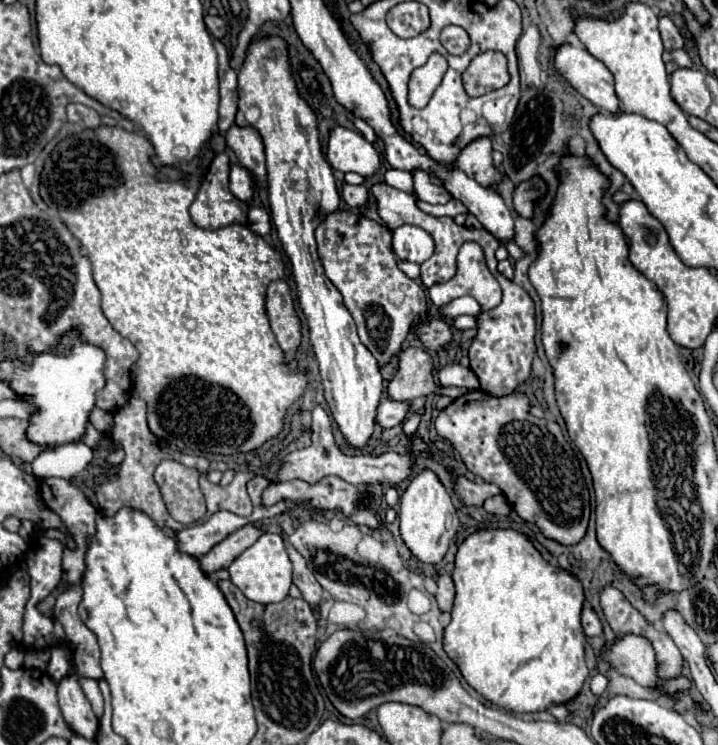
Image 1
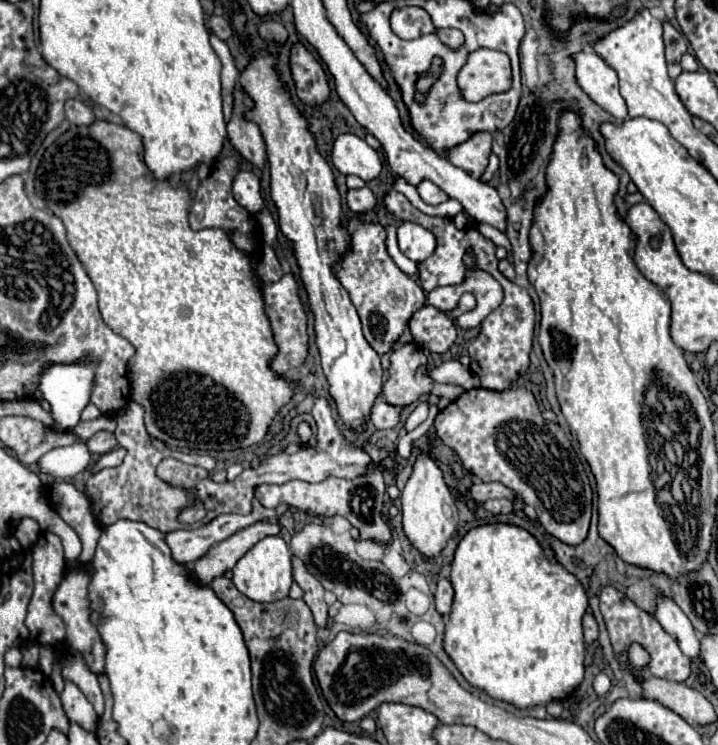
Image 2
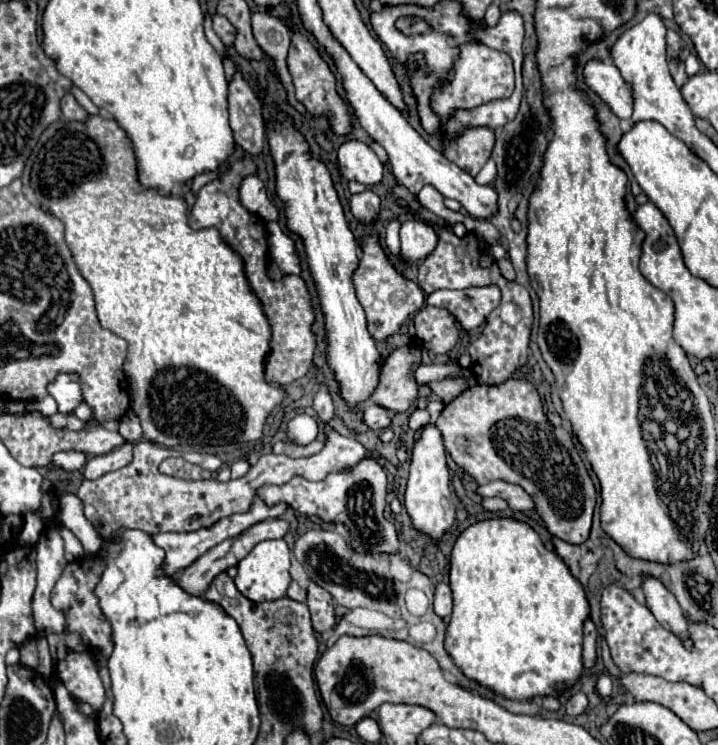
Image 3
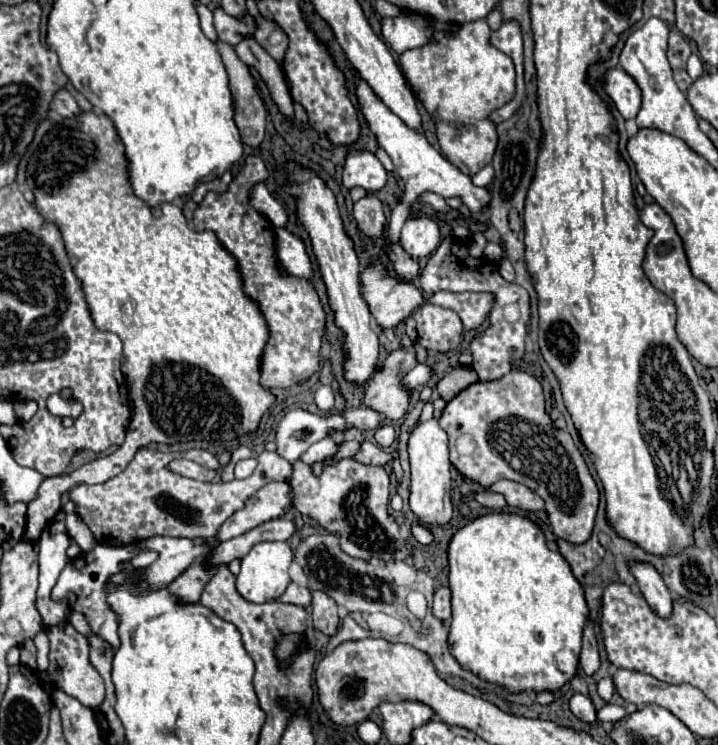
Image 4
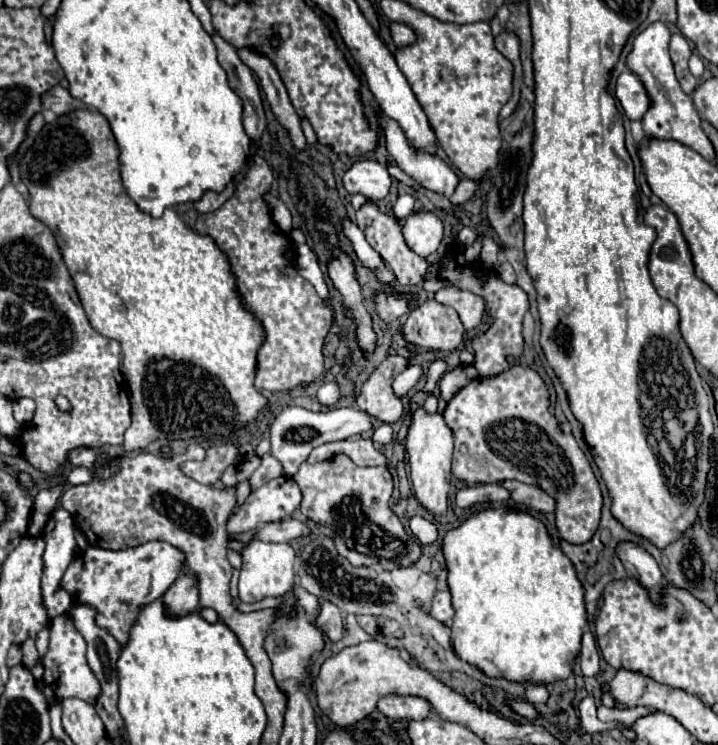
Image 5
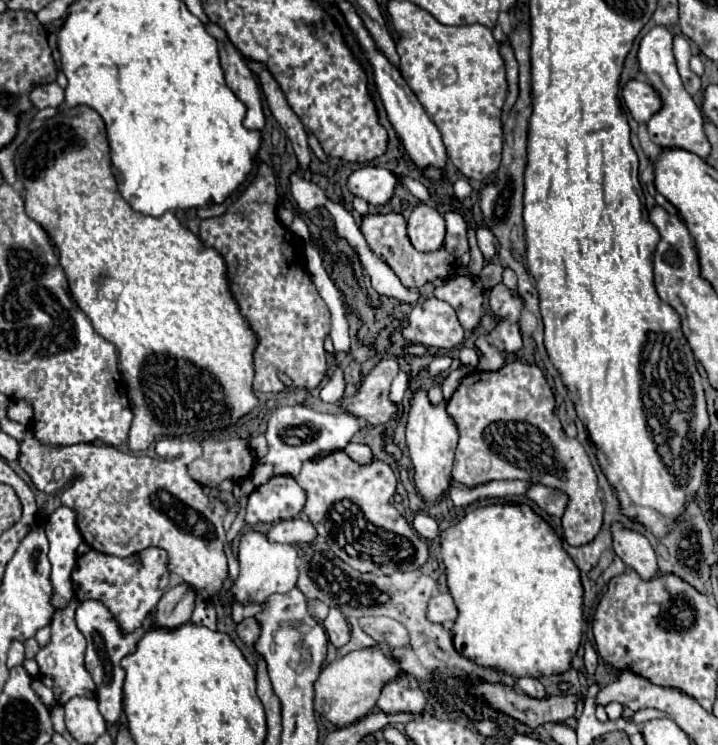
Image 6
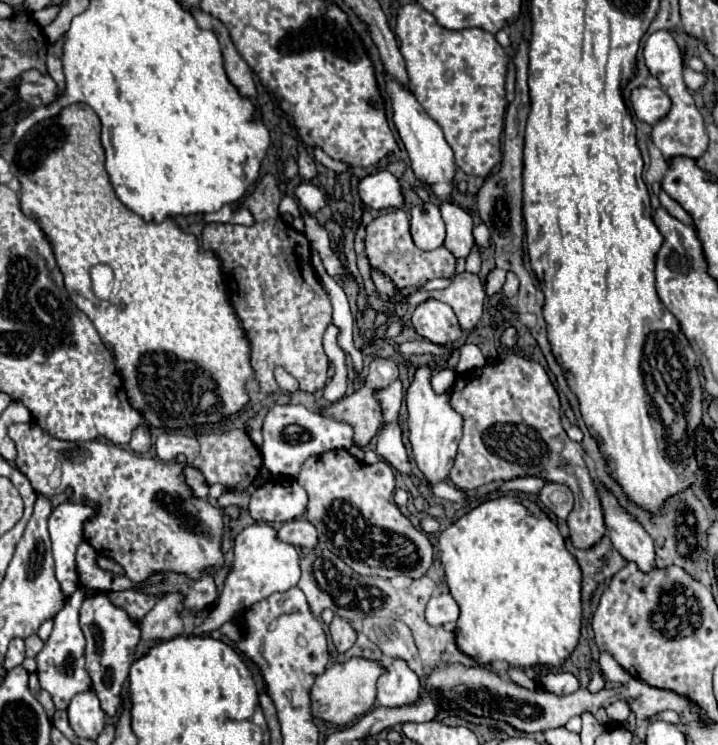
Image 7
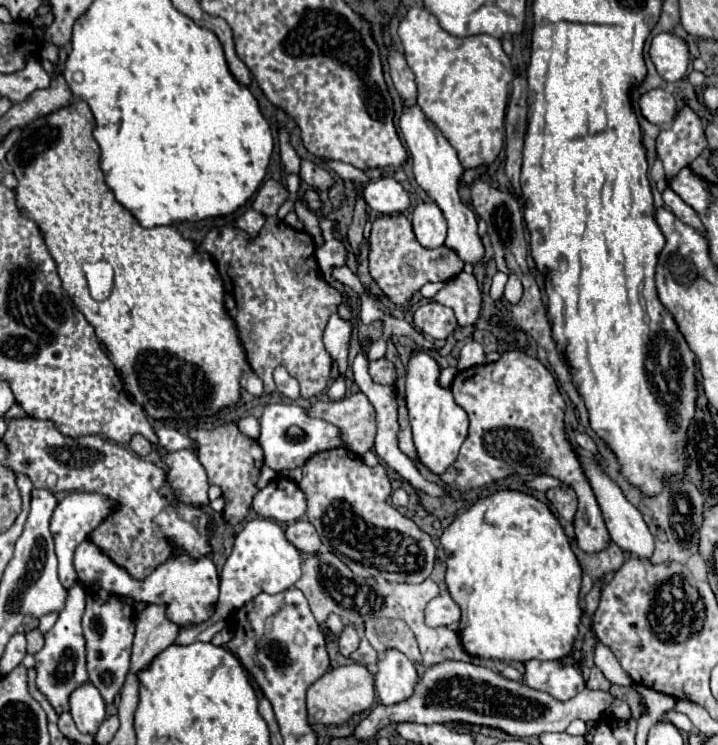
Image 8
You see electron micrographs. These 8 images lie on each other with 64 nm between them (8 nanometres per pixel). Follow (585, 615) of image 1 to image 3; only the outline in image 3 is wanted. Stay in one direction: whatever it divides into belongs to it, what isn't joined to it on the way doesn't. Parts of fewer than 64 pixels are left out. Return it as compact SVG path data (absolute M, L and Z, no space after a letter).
M588 618L584 622L584 666L586 668L590 668L594 664L594 660L596 660L596 638L598 638L596 626Z

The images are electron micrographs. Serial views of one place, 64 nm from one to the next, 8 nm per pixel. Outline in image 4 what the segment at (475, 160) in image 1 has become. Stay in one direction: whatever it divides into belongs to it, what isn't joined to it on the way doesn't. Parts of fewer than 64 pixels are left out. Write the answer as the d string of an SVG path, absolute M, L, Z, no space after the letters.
M486 20L462 24L454 34L446 30L444 22L432 22L436 24L434 42L400 54L400 64L436 124L442 154L462 172L474 176L492 162L498 136L488 114L512 100L514 64L510 56L488 44L490 28Z

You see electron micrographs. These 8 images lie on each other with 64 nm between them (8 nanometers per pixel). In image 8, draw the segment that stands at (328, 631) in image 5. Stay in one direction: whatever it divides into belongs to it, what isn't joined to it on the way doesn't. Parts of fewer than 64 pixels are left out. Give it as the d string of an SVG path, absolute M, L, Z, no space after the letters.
M350 624L344 626L344 630L342 630L340 636L338 636L340 654L342 654L342 656L350 656L350 654L358 648L358 644L360 644L360 636L358 636L358 632L356 632Z

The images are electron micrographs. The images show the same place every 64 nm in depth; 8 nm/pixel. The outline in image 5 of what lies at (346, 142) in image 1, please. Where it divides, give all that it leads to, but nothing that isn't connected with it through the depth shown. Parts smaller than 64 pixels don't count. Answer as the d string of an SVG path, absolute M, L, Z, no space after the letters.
M362 158L362 160L352 162L352 166L346 170L342 182L350 194L360 192L368 200L378 202L388 194L392 178L390 178L386 166L382 166L376 160Z

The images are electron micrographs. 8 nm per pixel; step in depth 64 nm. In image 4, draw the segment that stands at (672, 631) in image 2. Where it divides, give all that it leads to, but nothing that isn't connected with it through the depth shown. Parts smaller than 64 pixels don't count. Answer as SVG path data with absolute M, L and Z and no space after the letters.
M632 564L632 574L636 576L638 588L654 614L658 614L660 618L670 618L674 608L674 596L666 588L662 576L650 564Z

